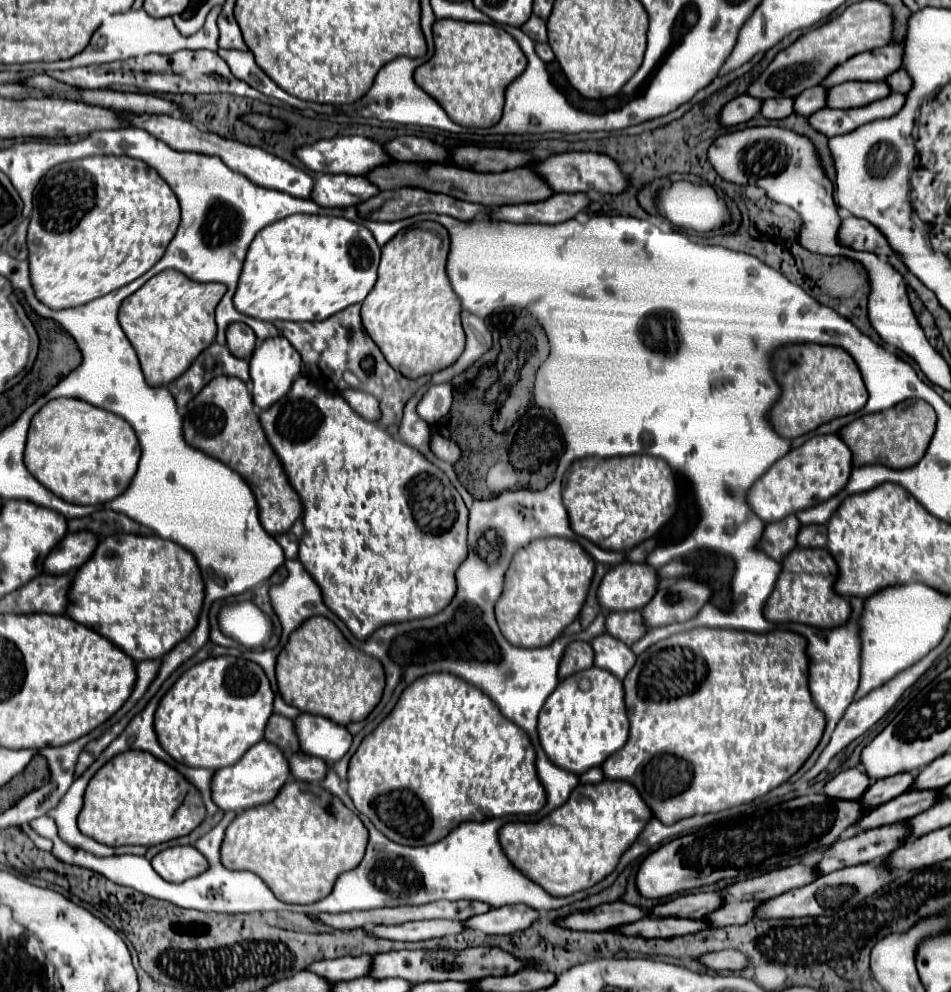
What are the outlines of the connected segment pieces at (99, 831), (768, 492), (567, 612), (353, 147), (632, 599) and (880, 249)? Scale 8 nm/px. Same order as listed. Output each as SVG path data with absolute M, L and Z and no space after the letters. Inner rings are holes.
M129 750L111 758L91 778L85 790L85 804L79 814L77 826L85 836L91 836L97 842L109 846L155 846L185 836L193 828L197 828L203 820L203 814L193 814L195 808L201 808L205 812L199 792L177 770L149 752ZM187 792L195 796L189 798L191 808L183 804Z
M813 436L801 448L793 448L783 458L779 458L749 490L745 502L763 522L777 522L787 514L797 514L817 502L835 496L849 480L851 474L851 450L847 444L835 436Z
M543 538L517 550L505 572L505 588L495 604L501 634L519 648L549 646L569 626L587 596L595 562L573 540Z
M343 136L343 138L319 140L313 146L295 148L293 154L313 174L355 174L355 176L361 176L367 170L371 170L383 162L389 162L389 158L383 156L381 146L369 138L363 138L363 136Z
M621 562L613 566L597 588L597 600L605 612L641 610L657 592L657 572L647 564Z
M855 216L841 220L839 242L851 250L875 252L881 258L891 254L891 248L887 246L887 240L883 240L883 234L879 234L879 230L867 220L859 220Z

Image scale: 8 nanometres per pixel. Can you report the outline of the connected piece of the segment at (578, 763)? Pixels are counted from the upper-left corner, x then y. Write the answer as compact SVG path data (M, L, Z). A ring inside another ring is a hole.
M597 666L565 678L543 704L537 732L539 742L553 764L575 774L583 774L589 768L601 766L613 752L623 748L629 734L621 680ZM583 678L591 682L589 690L579 688Z

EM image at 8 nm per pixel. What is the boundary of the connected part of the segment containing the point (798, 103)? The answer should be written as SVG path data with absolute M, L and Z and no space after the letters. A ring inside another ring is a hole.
M815 86L815 88L807 88L807 90L803 90L801 94L797 94L797 96L793 98L793 110L795 110L795 114L807 118L811 112L825 108L825 106L823 106L825 92L827 92L827 88Z

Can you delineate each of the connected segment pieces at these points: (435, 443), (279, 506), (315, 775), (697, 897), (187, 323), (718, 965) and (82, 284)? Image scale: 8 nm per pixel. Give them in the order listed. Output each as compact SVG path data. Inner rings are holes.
M431 428L431 442L429 442L429 446L431 446L431 452L433 452L439 460L445 460L445 462L449 462L449 464L455 464L455 462L459 460L459 456L461 456L459 446L457 446L453 440L441 436L435 428Z
M219 376L203 386L203 390L185 408L183 436L189 446L221 460L247 482L255 494L261 524L269 534L275 536L289 532L293 522L301 516L301 500L291 488L279 458L273 454L273 448L267 442L259 416L253 408L251 394L239 378Z
M305 752L291 754L289 756L289 768L291 768L291 776L295 780L303 780L303 782L321 780L327 774L327 764L315 756L305 754Z
M711 892L711 894L687 894L687 896L679 896L675 900L657 904L649 910L651 916L659 916L659 918L689 918L689 920L699 920L705 914L709 914L711 910L719 908L723 902L721 892Z
M165 270L147 280L119 308L119 324L137 352L149 386L167 386L183 374L207 348L217 332L215 306L225 294L223 284L201 284L177 270Z
M721 950L721 952L709 952L697 958L699 964L703 964L707 970L741 970L747 966L747 958L735 950Z
M89 156L73 162L63 162L53 166L37 184L35 194L33 194L33 210L31 210L31 220L27 228L27 248L29 248L29 272L31 272L31 286L35 290L35 296L39 302L43 302L49 308L61 310L61 308L71 308L71 306L81 306L87 304L99 296L105 296L131 280L139 278L145 274L165 252L167 244L175 236L175 230L179 226L179 202L173 194L173 190L167 186L167 182L145 162L129 158L129 156Z

